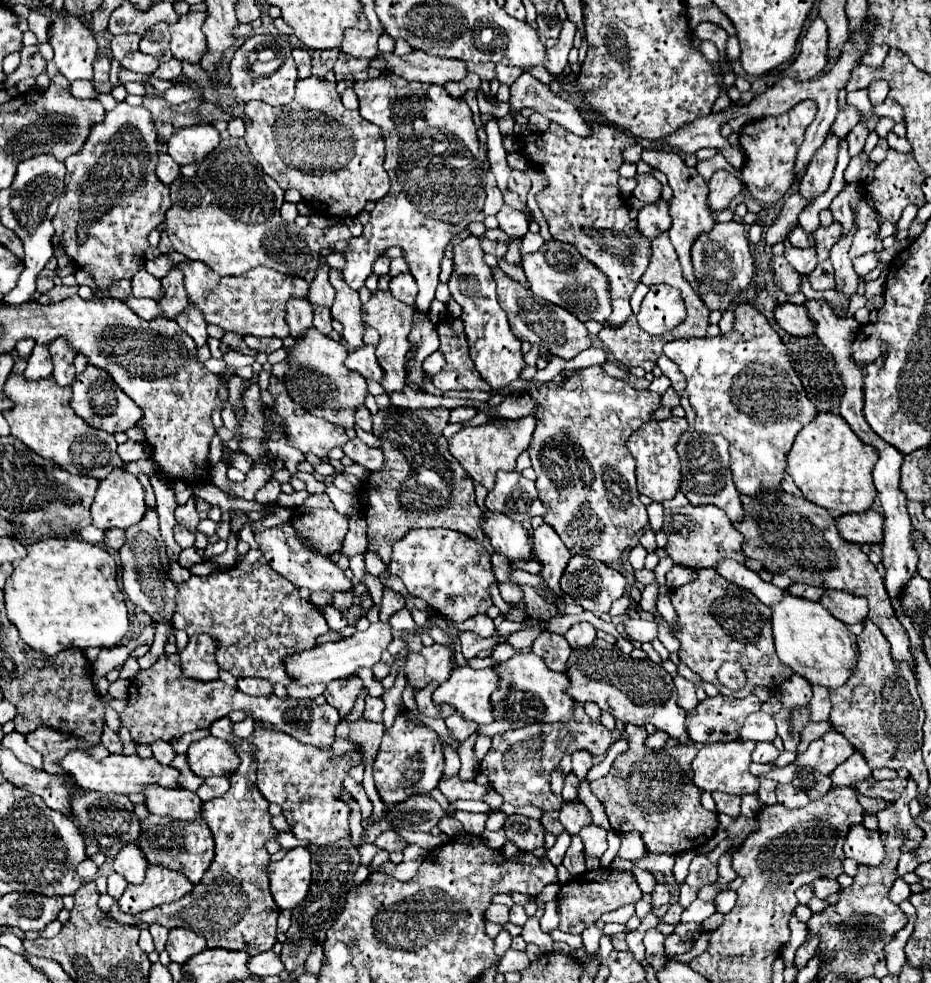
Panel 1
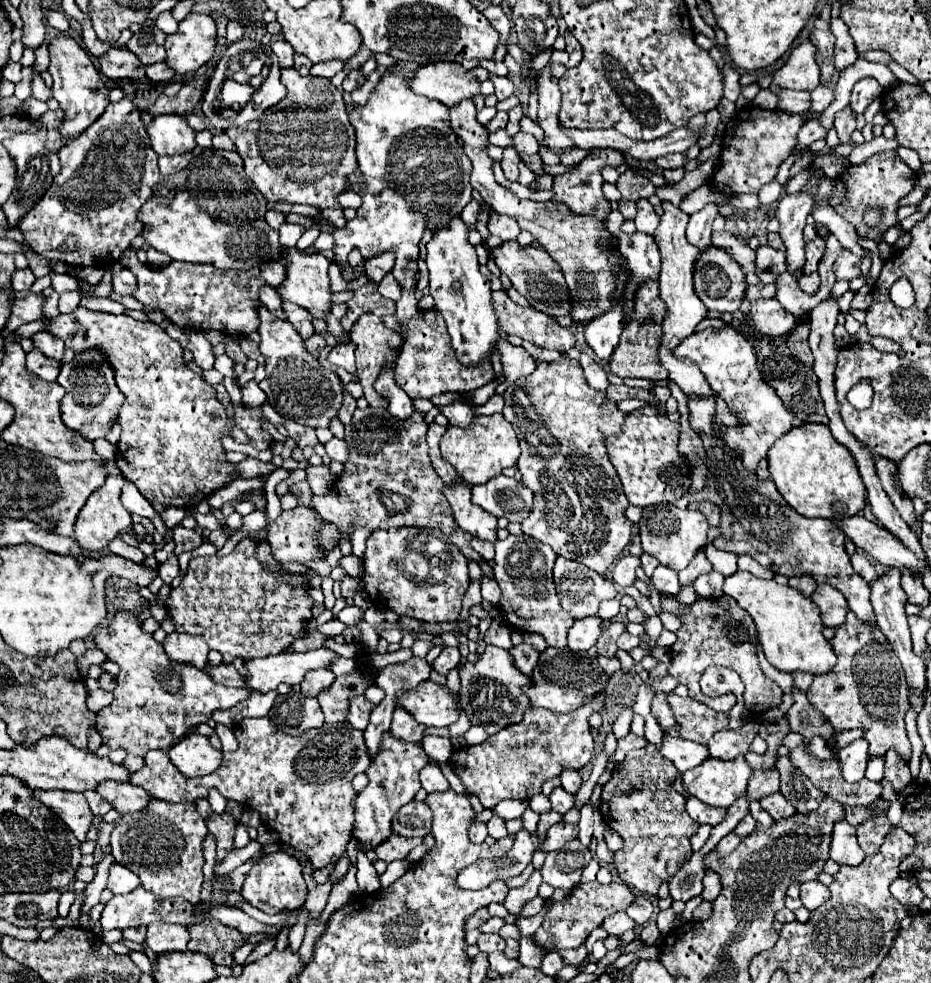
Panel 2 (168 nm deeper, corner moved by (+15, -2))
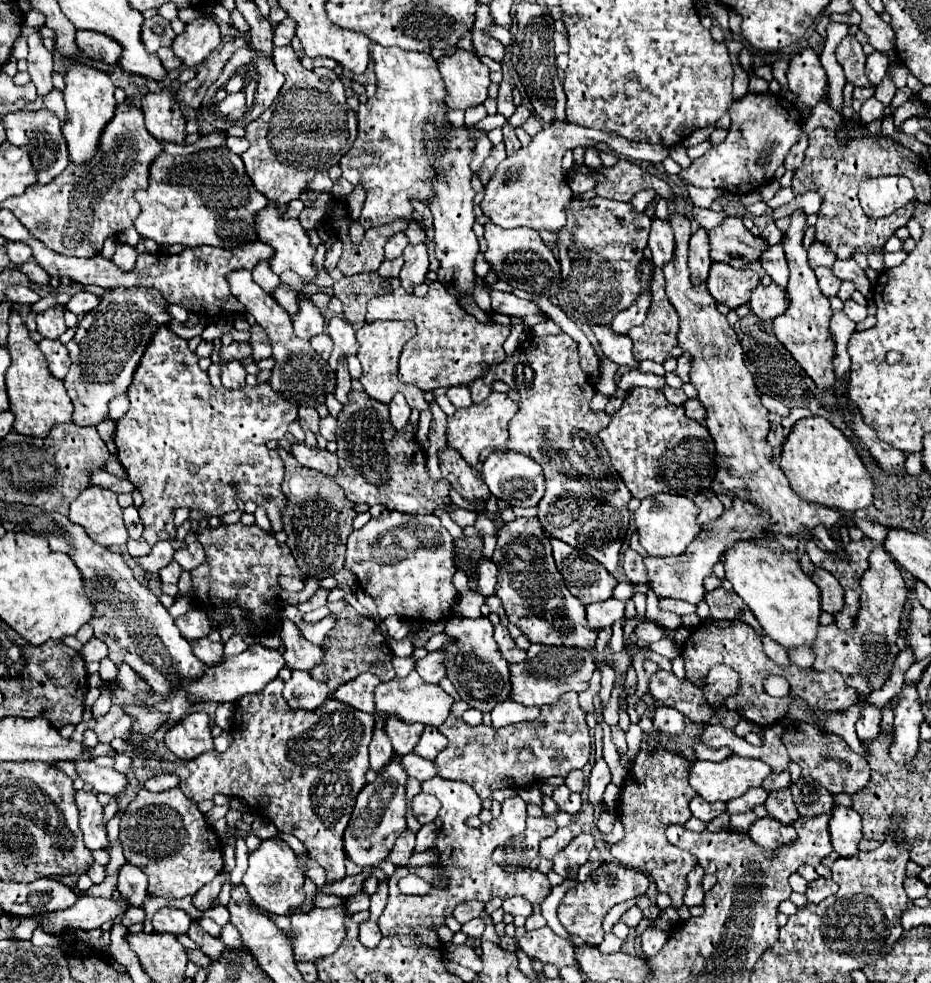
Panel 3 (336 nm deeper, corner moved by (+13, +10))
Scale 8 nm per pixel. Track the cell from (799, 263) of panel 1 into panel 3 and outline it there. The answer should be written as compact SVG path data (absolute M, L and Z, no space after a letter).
M725 216L719 226L707 230L707 236L711 260L725 262L733 268L749 268L749 264L759 262L761 252L767 248L763 238L753 238L739 216Z

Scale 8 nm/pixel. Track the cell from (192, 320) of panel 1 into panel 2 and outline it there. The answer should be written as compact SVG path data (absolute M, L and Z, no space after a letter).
M185 330L185 334L187 334L187 338L189 338L187 350L193 354L193 362L195 362L197 366L201 366L203 370L211 370L215 356L211 354L211 344L209 344L207 338L203 336L203 332Z

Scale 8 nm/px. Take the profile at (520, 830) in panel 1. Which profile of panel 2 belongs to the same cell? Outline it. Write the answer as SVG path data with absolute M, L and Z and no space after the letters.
M519 830L515 834L515 844L513 848L509 850L509 860L511 862L517 862L517 864L523 864L527 866L531 862L531 856L533 852L539 848L539 840L535 834L527 834L525 830Z

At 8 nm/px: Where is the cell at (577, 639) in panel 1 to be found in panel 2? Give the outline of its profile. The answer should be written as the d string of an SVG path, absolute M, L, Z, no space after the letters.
M597 616L575 620L573 626L569 628L569 634L567 634L567 648L577 650L577 652L585 652L591 646L595 646L597 638L601 636L599 626L601 626L601 620Z

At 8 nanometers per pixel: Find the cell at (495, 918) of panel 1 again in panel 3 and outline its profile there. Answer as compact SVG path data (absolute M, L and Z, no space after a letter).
M461 902L455 910L453 910L453 916L459 924L465 924L473 918L477 918L481 912L483 912L485 904L483 902Z

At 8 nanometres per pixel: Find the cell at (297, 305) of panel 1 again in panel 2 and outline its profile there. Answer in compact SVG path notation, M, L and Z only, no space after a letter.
M263 286L263 288L259 290L259 300L267 306L267 310L269 310L273 316L285 318L285 312L283 312L283 308L281 308L281 296L277 294L275 288Z

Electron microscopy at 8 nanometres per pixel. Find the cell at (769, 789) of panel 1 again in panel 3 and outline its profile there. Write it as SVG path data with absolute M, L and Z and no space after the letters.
M771 816L759 818L747 832L751 836L751 840L761 846L769 858L775 858L775 852L791 842L797 840L797 832L793 828L785 828L783 824L779 824L777 820L773 820Z

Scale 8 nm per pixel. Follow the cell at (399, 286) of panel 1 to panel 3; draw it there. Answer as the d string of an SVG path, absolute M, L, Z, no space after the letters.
M403 256L395 258L395 260L383 260L383 264L379 268L379 274L383 278L395 278L401 268L403 268Z

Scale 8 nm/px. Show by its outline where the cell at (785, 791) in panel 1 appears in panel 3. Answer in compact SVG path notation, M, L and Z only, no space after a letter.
M783 788L779 792L773 792L767 796L765 800L765 808L767 808L767 814L775 820L779 820L781 824L793 824L795 818L799 818L797 810L795 810L795 804L791 800L791 792L789 788Z

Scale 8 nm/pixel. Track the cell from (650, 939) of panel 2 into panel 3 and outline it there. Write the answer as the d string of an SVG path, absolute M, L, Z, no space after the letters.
M647 928L643 932L641 940L643 940L643 952L647 954L647 958L651 958L663 948L663 944L667 942L667 934L663 930L649 930Z

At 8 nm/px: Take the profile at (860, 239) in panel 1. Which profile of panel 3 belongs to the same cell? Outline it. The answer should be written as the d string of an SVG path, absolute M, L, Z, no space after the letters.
M849 258L849 260L837 260L831 270L833 270L833 274L835 274L839 280L849 280L849 282L853 282L855 288L857 288L865 298L871 296L873 284L871 284L871 280L867 278L867 274L859 268L859 264L857 264L853 258Z

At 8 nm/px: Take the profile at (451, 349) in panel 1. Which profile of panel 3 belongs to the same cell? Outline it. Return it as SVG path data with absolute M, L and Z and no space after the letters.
M429 282L429 292L423 298L407 294L401 286L385 296L375 296L367 304L367 322L375 320L411 320L417 326L417 336L413 336L399 360L399 380L405 384L415 384L421 390L449 388L473 382L483 374L483 364L503 362L503 342L511 334L511 326L487 322L481 324L477 318L465 314L453 298L447 294L441 282Z

